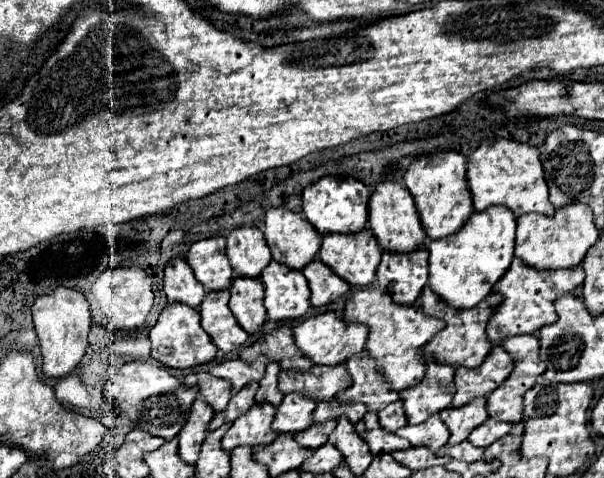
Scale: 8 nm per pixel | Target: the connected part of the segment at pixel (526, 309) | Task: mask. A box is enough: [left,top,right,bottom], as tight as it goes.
[486,259,584,345]

